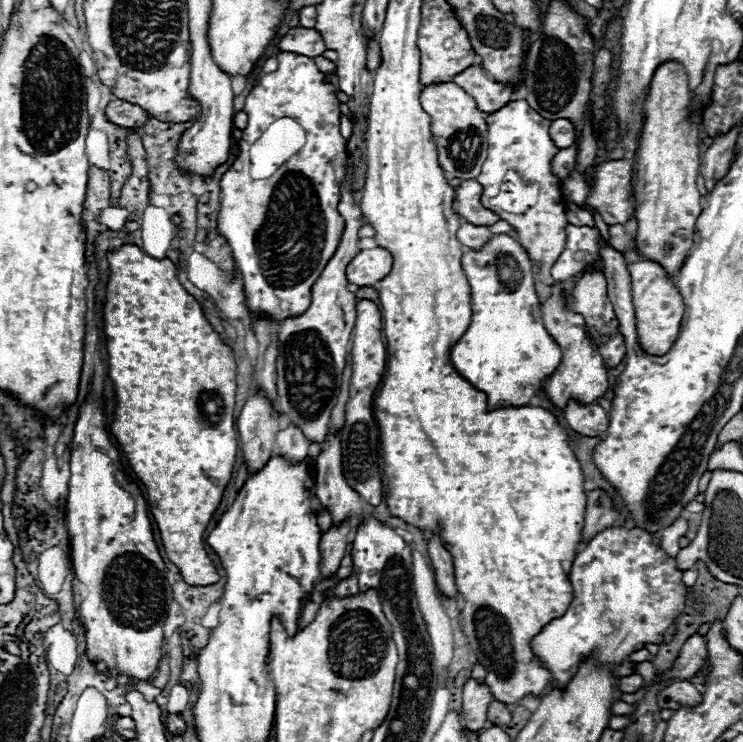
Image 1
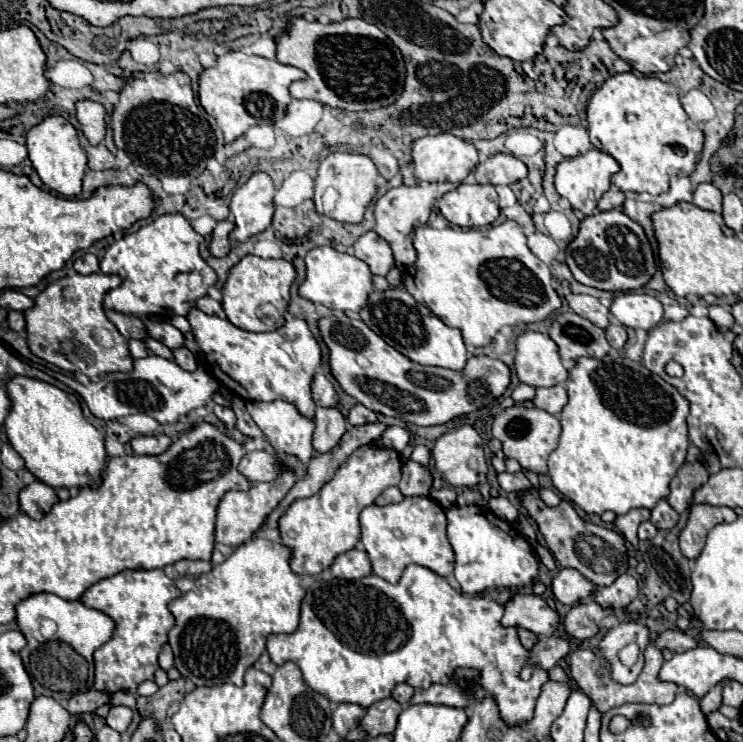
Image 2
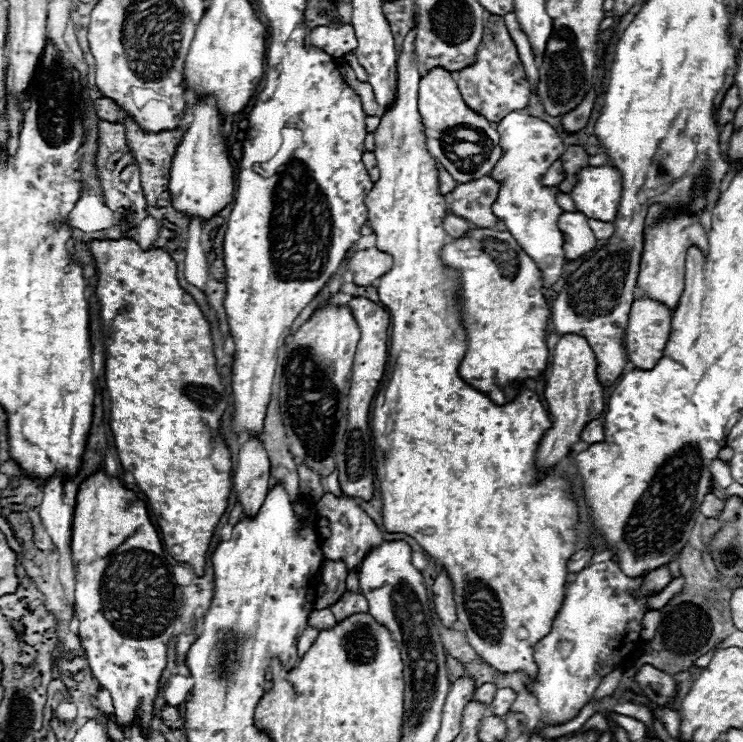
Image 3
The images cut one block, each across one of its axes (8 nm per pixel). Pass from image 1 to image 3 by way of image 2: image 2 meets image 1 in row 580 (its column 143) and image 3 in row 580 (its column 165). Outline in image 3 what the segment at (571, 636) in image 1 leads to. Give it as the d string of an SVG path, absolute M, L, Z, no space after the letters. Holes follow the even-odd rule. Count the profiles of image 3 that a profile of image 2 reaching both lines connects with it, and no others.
M610 558L608 562L596 562L586 568L582 568L578 574L574 574L574 582L568 584L564 606L560 614L556 616L552 630L548 636L538 640L534 644L534 660L538 664L538 680L528 684L528 690L538 698L542 716L542 724L562 724L574 718L580 708L592 698L594 690L598 688L600 680L614 670L614 666L620 666L628 656L632 656L640 648L640 634L642 634L642 618L648 612L646 604L650 596L634 596L634 592L642 586L642 578L628 578L616 558Z

